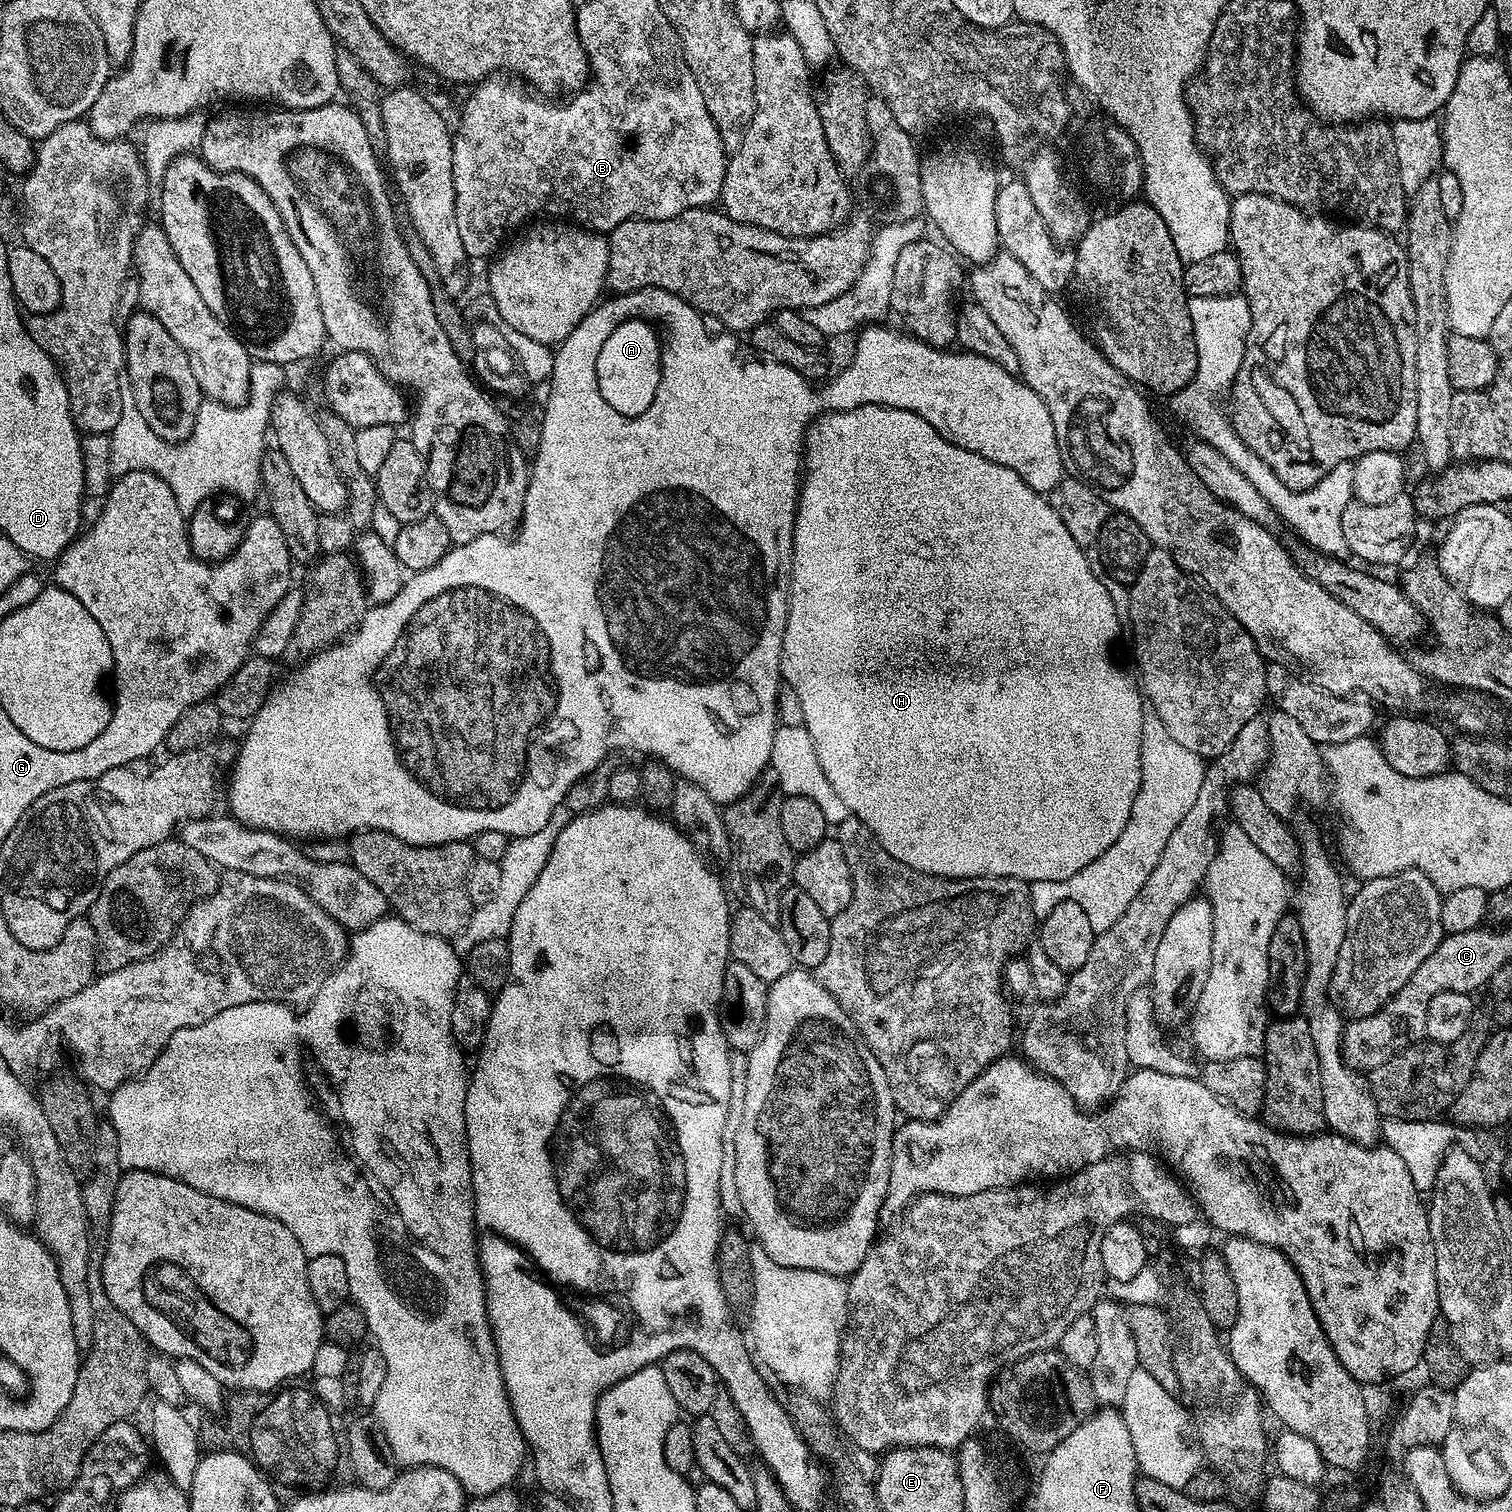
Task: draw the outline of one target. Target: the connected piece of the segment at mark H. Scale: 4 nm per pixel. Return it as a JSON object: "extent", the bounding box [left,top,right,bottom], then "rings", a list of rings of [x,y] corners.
{"extent":[780,404,1146,882],"rings":[[[862,404],[862,405],[859,405],[859,406],[857,406],[857,407],[854,407],[854,408],[850,408],[850,409],[848,409],[848,411],[846,411],[846,412],[838,412],[838,411],[835,411],[835,410],[828,410],[828,411],[825,411],[825,412],[824,412],[824,413],[823,413],[823,414],[821,414],[821,415],[819,415],[819,416],[817,416],[817,417],[816,417],[816,419],[815,419],[815,420],[813,420],[813,421],[811,421],[811,423],[809,423],[809,425],[808,425],[808,430],[807,430],[807,433],[806,433],[806,447],[805,447],[805,448],[804,448],[804,449],[803,449],[803,452],[802,452],[802,483],[801,483],[801,486],[800,486],[800,501],[799,501],[799,502],[797,502],[797,503],[796,503],[796,521],[795,521],[795,522],[794,522],[794,534],[793,534],[793,535],[792,535],[792,572],[791,572],[791,575],[790,575],[790,579],[789,579],[789,580],[788,580],[788,621],[787,621],[787,622],[786,622],[786,630],[785,630],[785,631],[784,631],[784,641],[783,641],[783,642],[782,642],[782,654],[781,654],[781,655],[780,655],[780,671],[781,671],[781,673],[782,673],[782,680],[783,680],[783,683],[784,683],[784,684],[785,684],[785,685],[787,685],[787,687],[788,687],[788,684],[789,684],[789,686],[790,686],[790,687],[792,687],[792,692],[793,692],[793,694],[794,694],[794,695],[796,695],[796,700],[797,700],[797,702],[798,702],[798,703],[800,703],[800,712],[801,712],[801,714],[802,714],[802,715],[804,715],[804,717],[802,717],[802,723],[803,723],[803,725],[804,725],[804,729],[806,729],[806,730],[807,730],[807,731],[808,731],[808,733],[809,733],[809,734],[810,734],[810,738],[814,738],[814,750],[815,750],[815,751],[816,751],[816,753],[817,753],[817,754],[818,754],[818,762],[819,762],[819,763],[820,763],[820,765],[821,765],[821,766],[822,766],[822,770],[823,770],[823,771],[824,771],[824,773],[825,773],[825,774],[826,774],[826,778],[830,778],[830,786],[834,786],[834,791],[836,791],[836,792],[837,792],[837,794],[838,794],[838,798],[842,798],[842,802],[846,802],[846,806],[847,806],[847,807],[848,807],[848,810],[849,810],[849,813],[851,813],[851,815],[852,815],[852,816],[853,816],[853,817],[855,817],[855,816],[857,816],[857,818],[858,818],[858,819],[860,819],[860,820],[861,820],[861,822],[862,822],[862,823],[864,823],[864,824],[865,824],[865,826],[866,826],[866,827],[868,827],[868,828],[869,828],[869,830],[870,830],[870,831],[872,831],[872,836],[873,836],[873,838],[874,838],[874,839],[876,839],[876,840],[877,840],[877,842],[878,842],[878,843],[880,843],[880,844],[881,844],[881,846],[882,846],[882,847],[884,847],[884,850],[882,850],[882,852],[883,852],[883,855],[884,855],[884,856],[893,856],[893,857],[894,857],[894,858],[895,858],[895,860],[897,860],[897,861],[898,861],[898,862],[902,862],[902,863],[903,863],[903,864],[905,864],[905,865],[906,865],[906,866],[910,866],[910,867],[911,867],[911,868],[913,868],[913,869],[914,869],[914,870],[918,870],[918,871],[919,871],[919,872],[929,872],[929,873],[930,873],[930,874],[934,874],[934,875],[935,875],[935,876],[949,876],[949,877],[950,877],[950,879],[952,879],[952,880],[969,880],[969,879],[970,879],[970,878],[978,878],[978,877],[979,877],[979,876],[987,876],[987,877],[989,877],[989,878],[991,878],[991,877],[993,877],[993,876],[1008,876],[1008,877],[1010,877],[1010,878],[1018,878],[1018,879],[1019,879],[1019,880],[1023,880],[1023,881],[1025,881],[1025,882],[1031,882],[1031,881],[1034,881],[1034,880],[1068,880],[1068,879],[1070,879],[1070,878],[1071,878],[1071,877],[1072,877],[1072,876],[1073,876],[1073,875],[1074,875],[1074,874],[1078,874],[1078,870],[1082,870],[1082,869],[1083,869],[1083,868],[1085,868],[1085,867],[1086,867],[1086,866],[1090,866],[1090,862],[1094,862],[1094,861],[1095,861],[1095,860],[1096,860],[1096,859],[1097,859],[1097,858],[1098,858],[1098,857],[1100,857],[1100,856],[1101,856],[1101,854],[1102,854],[1102,853],[1104,853],[1104,852],[1105,852],[1105,851],[1106,851],[1106,850],[1110,850],[1110,846],[1114,846],[1114,842],[1118,842],[1118,834],[1122,834],[1122,830],[1123,830],[1123,829],[1124,829],[1124,827],[1125,827],[1125,826],[1126,826],[1126,822],[1127,822],[1127,821],[1128,821],[1128,819],[1129,819],[1129,818],[1130,818],[1130,810],[1131,810],[1131,809],[1132,809],[1132,807],[1133,807],[1133,806],[1134,806],[1134,798],[1135,798],[1135,797],[1136,797],[1136,795],[1137,795],[1137,794],[1138,794],[1138,790],[1139,790],[1139,789],[1140,789],[1140,783],[1141,783],[1141,782],[1142,782],[1142,722],[1143,722],[1143,721],[1144,721],[1144,705],[1145,705],[1145,703],[1146,703],[1146,700],[1145,700],[1145,697],[1144,697],[1144,696],[1143,696],[1143,695],[1142,695],[1142,688],[1141,688],[1141,685],[1140,685],[1140,684],[1139,684],[1139,683],[1138,683],[1138,680],[1137,680],[1137,677],[1136,677],[1136,676],[1135,676],[1135,675],[1133,675],[1133,673],[1132,673],[1132,672],[1131,672],[1131,671],[1129,671],[1129,672],[1130,672],[1130,673],[1128,673],[1128,672],[1127,672],[1127,670],[1126,670],[1126,669],[1124,669],[1124,668],[1123,668],[1123,666],[1122,666],[1122,665],[1120,665],[1120,664],[1119,664],[1119,662],[1118,662],[1118,661],[1116,661],[1116,643],[1118,643],[1118,642],[1119,642],[1119,640],[1120,640],[1120,620],[1121,620],[1121,624],[1122,624],[1122,612],[1121,612],[1121,609],[1120,609],[1120,612],[1119,612],[1119,610],[1118,610],[1118,609],[1116,609],[1116,604],[1115,604],[1115,602],[1114,602],[1114,601],[1112,601],[1112,596],[1111,596],[1111,594],[1110,594],[1110,593],[1108,593],[1108,588],[1109,588],[1109,585],[1108,585],[1108,584],[1107,584],[1107,583],[1105,583],[1105,581],[1104,581],[1104,580],[1103,580],[1103,579],[1101,579],[1101,577],[1100,577],[1100,576],[1099,576],[1099,575],[1097,575],[1097,576],[1098,576],[1098,577],[1096,577],[1096,576],[1095,576],[1095,574],[1094,574],[1094,573],[1092,573],[1092,568],[1091,568],[1091,566],[1090,566],[1090,565],[1088,565],[1088,556],[1089,556],[1089,553],[1088,553],[1088,552],[1087,552],[1087,551],[1085,551],[1085,549],[1083,549],[1083,548],[1081,548],[1081,547],[1080,547],[1080,544],[1079,544],[1079,543],[1078,543],[1078,542],[1074,542],[1074,538],[1070,538],[1070,530],[1066,530],[1066,526],[1065,526],[1065,525],[1064,525],[1064,523],[1063,523],[1063,522],[1062,522],[1062,518],[1058,518],[1058,514],[1057,514],[1057,513],[1056,513],[1056,512],[1055,512],[1055,511],[1054,511],[1054,510],[1053,510],[1053,509],[1052,509],[1052,505],[1051,505],[1051,503],[1050,503],[1050,500],[1049,500],[1049,497],[1048,497],[1048,496],[1047,496],[1047,495],[1044,495],[1044,494],[1041,494],[1041,493],[1038,493],[1038,492],[1036,492],[1036,491],[1034,491],[1034,490],[1033,490],[1033,488],[1032,488],[1032,487],[1031,487],[1031,486],[1030,486],[1030,485],[1028,485],[1028,484],[1027,484],[1027,482],[1026,482],[1026,481],[1025,481],[1025,480],[1024,480],[1024,479],[1023,479],[1023,478],[1021,478],[1021,476],[1019,476],[1019,475],[1018,475],[1018,474],[1014,474],[1014,470],[1010,470],[1010,469],[1009,469],[1009,468],[1007,468],[1007,467],[1006,467],[1006,466],[1002,466],[1002,465],[1001,465],[1001,464],[999,464],[999,463],[998,463],[998,462],[990,462],[990,461],[989,461],[989,460],[987,460],[987,459],[986,459],[986,458],[982,458],[982,457],[981,457],[981,456],[979,456],[979,455],[978,455],[978,454],[974,454],[974,453],[973,453],[973,452],[971,452],[971,451],[970,451],[970,450],[966,450],[966,449],[965,449],[965,448],[960,448],[960,447],[958,447],[958,445],[957,445],[957,444],[952,444],[952,443],[950,443],[950,441],[949,441],[949,440],[947,440],[947,439],[946,439],[946,438],[945,438],[945,436],[943,436],[943,435],[942,435],[942,434],[938,434],[938,430],[937,430],[937,429],[936,429],[936,428],[935,428],[935,427],[934,427],[934,426],[930,426],[930,422],[929,422],[929,421],[928,421],[928,420],[924,420],[924,419],[922,419],[922,417],[920,417],[920,413],[919,413],[919,412],[911,412],[911,411],[910,411],[910,410],[902,410],[902,409],[901,409],[901,408],[898,408],[898,407],[895,407],[895,406],[885,406],[885,405],[883,405],[883,404]]]}

